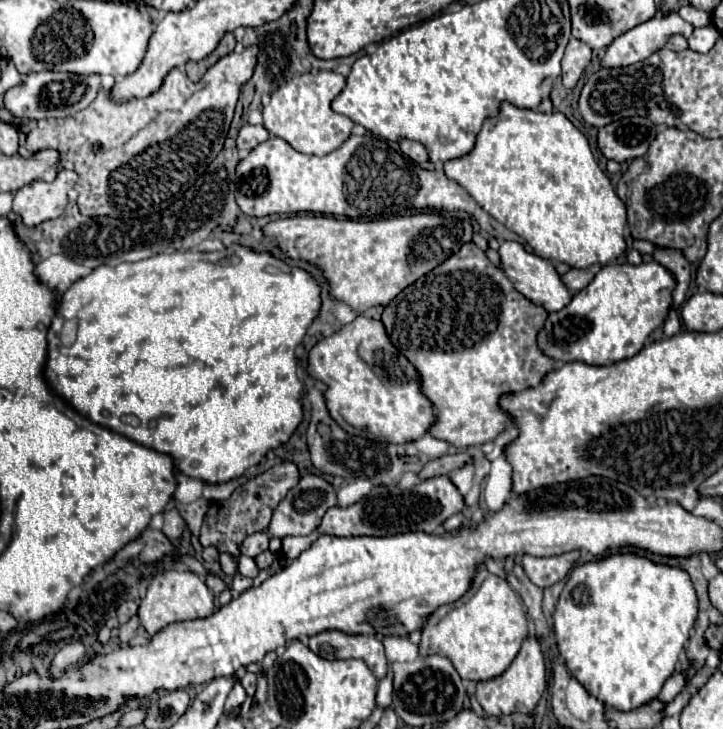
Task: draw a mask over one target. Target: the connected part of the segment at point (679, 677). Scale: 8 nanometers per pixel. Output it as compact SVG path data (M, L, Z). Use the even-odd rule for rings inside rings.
M683 671L673 673L673 675L665 681L665 685L663 685L663 689L661 689L659 699L661 699L661 701L665 701L665 703L671 703L671 701L675 699L675 695L677 695L683 687L685 687L685 673L683 673Z

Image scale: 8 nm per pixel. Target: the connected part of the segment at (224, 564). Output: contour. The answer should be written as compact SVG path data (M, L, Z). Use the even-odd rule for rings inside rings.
M221 555L219 563L221 563L221 569L223 569L225 575L233 577L237 573L237 557L233 557L233 555Z

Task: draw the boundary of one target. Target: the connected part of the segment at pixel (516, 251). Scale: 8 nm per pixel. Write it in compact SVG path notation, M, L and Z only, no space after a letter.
M503 241L501 247L499 247L499 257L501 257L501 269L511 279L513 287L519 293L523 293L525 297L529 297L531 301L541 303L547 311L563 309L569 303L569 299L573 297L573 293L561 283L561 277L555 271L555 267L551 265L551 261L541 259L541 257L525 251L521 243L517 243L517 241Z

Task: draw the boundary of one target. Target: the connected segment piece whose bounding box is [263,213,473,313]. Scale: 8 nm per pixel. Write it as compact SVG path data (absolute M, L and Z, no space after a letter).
M419 213L409 217L389 217L379 221L351 221L351 219L337 219L329 215L295 215L271 221L263 227L263 235L277 241L279 249L299 261L307 261L321 269L323 277L329 283L329 293L337 301L347 303L355 313L363 313L375 305L387 305L395 299L407 285L415 283L419 277L435 269L447 257L457 253L461 245L471 241L473 227L469 221L459 221L453 217L441 217L431 213Z

